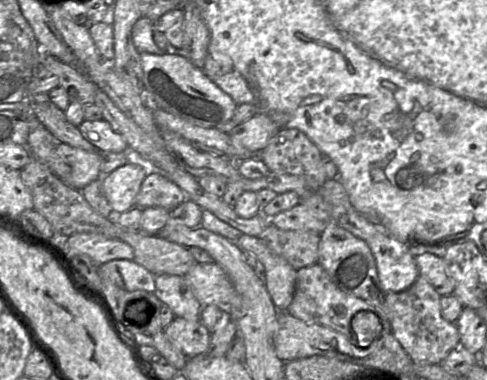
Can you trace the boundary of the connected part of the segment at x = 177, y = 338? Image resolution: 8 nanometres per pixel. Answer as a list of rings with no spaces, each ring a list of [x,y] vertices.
[[[175,317],[164,333],[186,357],[204,355],[211,338],[211,332],[200,320],[192,322],[181,317]]]

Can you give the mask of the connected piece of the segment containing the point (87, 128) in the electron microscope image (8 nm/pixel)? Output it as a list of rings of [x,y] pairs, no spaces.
[[[104,119],[84,120],[78,127],[82,136],[93,144],[101,153],[121,153],[129,149],[124,138],[113,130]]]

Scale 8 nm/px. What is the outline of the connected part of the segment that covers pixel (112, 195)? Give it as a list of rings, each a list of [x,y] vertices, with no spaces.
[[[129,162],[101,177],[103,192],[114,214],[123,213],[135,206],[145,177],[146,171],[141,166]]]

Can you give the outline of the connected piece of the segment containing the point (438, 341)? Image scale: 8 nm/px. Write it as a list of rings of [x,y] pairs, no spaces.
[[[420,275],[406,290],[386,293],[391,333],[416,364],[439,364],[452,350],[460,347],[457,325],[443,318],[440,298],[441,295]]]

